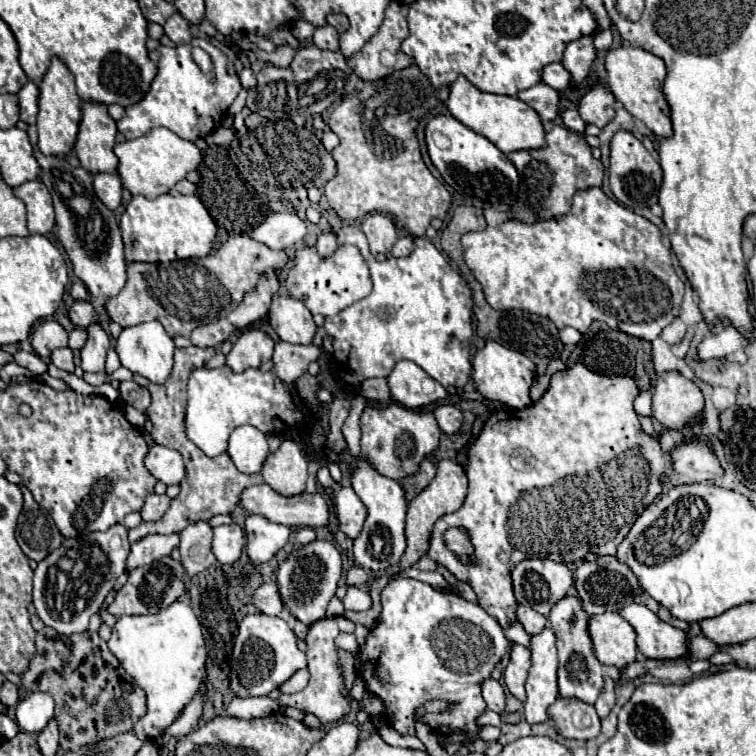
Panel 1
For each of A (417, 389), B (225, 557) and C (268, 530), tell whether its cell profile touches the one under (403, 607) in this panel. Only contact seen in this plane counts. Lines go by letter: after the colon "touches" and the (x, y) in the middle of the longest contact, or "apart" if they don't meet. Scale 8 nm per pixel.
A: apart
B: apart
C: apart

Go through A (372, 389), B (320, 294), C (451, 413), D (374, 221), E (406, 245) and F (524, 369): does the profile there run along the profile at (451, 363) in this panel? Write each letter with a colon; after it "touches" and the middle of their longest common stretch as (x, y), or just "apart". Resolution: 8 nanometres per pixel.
A: touches (370, 377)
B: touches (369, 275)
C: apart
D: touches (366, 239)
E: touches (410, 253)
F: touches (471, 366)

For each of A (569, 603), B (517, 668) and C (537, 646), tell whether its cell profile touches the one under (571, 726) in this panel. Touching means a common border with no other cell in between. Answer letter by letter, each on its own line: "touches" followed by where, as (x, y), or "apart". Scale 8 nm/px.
A: touches (577, 699)
B: apart
C: touches (548, 707)

